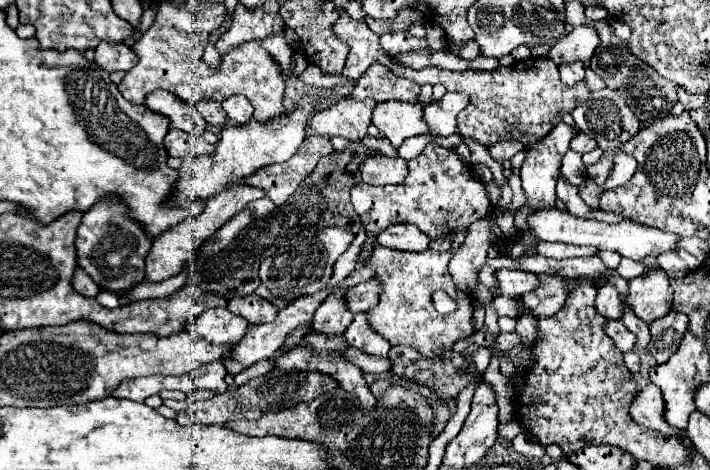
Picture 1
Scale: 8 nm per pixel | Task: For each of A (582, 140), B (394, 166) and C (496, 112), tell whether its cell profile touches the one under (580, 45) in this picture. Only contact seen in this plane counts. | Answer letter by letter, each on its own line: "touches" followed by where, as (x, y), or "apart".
A: apart
B: apart
C: touches (553, 60)

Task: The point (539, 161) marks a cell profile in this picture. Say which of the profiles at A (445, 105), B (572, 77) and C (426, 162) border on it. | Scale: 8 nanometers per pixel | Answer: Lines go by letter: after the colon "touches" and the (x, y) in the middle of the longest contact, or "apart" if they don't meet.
A: apart
B: apart
C: apart

